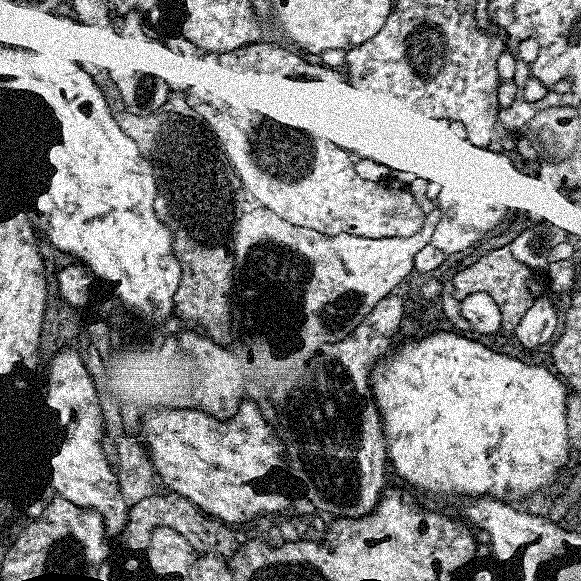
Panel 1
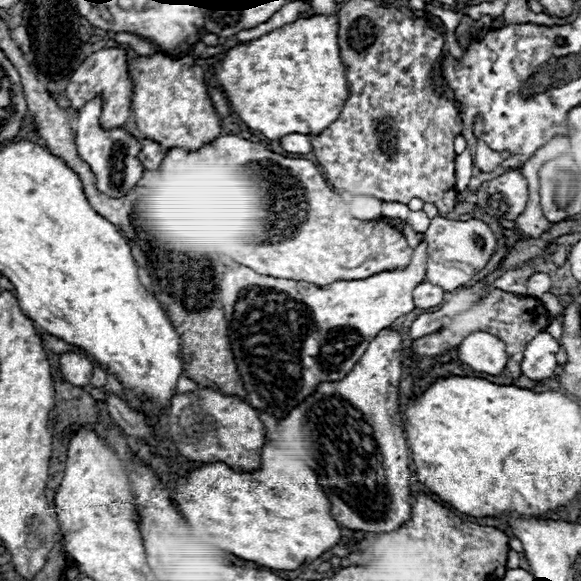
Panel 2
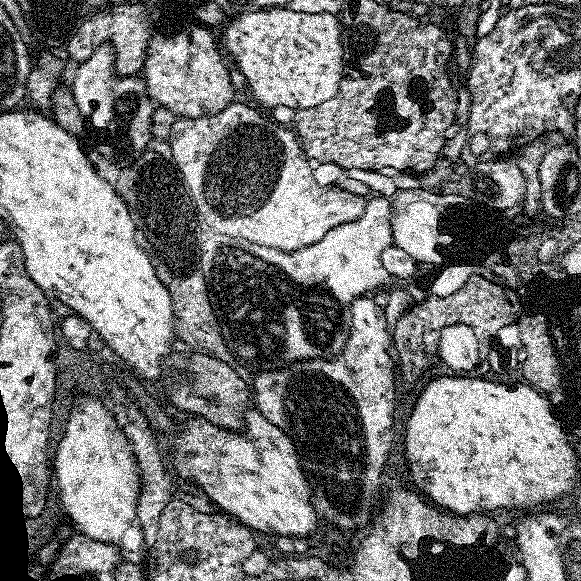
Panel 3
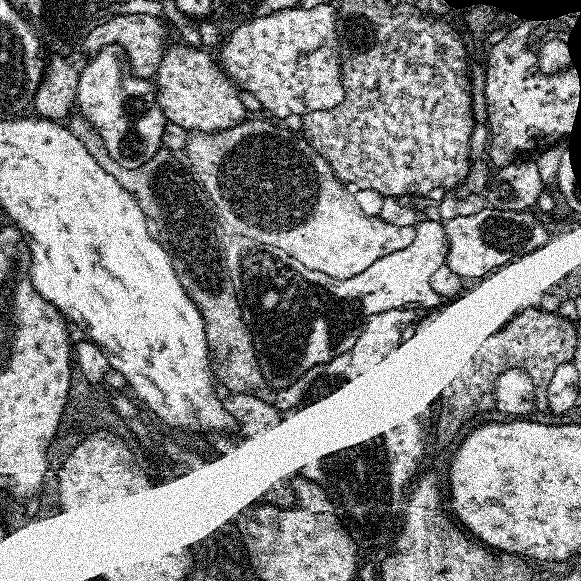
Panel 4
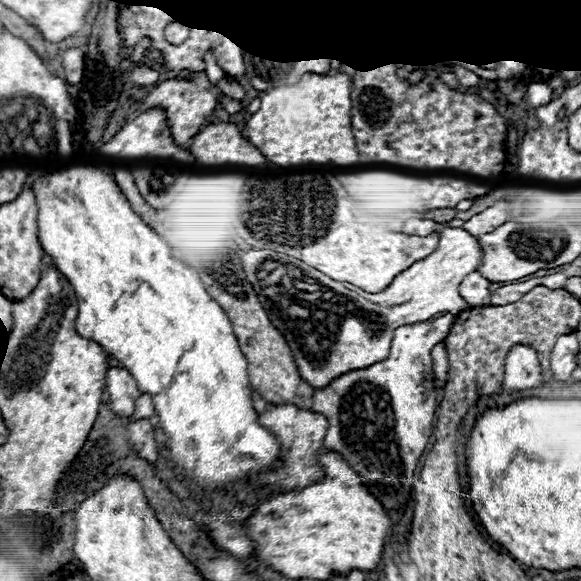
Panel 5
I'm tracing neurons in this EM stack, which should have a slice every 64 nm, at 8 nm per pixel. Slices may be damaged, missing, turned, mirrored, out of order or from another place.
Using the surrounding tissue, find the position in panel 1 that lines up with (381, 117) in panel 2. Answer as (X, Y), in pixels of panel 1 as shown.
(424, 35)

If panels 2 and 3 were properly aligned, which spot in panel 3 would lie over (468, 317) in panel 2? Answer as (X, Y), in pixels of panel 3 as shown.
(441, 300)

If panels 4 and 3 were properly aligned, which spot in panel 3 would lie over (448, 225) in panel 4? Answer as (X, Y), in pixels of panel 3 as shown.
(402, 199)

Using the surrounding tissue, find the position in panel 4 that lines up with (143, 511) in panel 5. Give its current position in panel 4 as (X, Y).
(131, 467)

